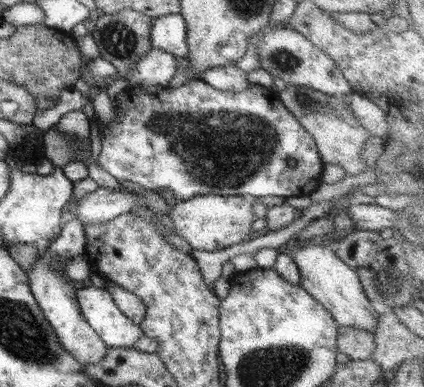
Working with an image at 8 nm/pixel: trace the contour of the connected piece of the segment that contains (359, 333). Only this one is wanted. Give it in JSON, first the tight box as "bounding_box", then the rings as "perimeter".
{"bounding_box":[336,326,376,360],"perimeter":[[[338,326],[336,344],[339,352],[354,360],[368,360],[376,350],[374,333],[356,327]]]}

